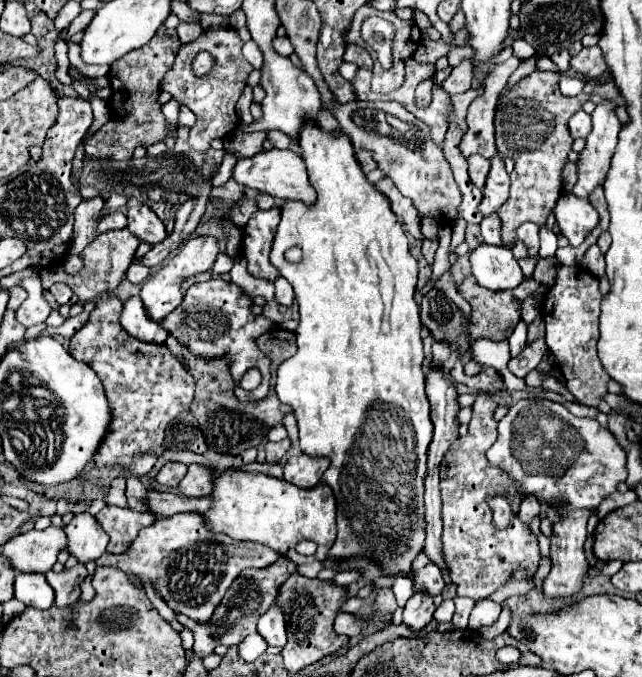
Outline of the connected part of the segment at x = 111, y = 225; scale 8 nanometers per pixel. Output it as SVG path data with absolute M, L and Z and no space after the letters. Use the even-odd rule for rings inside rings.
M109 212L97 226L99 232L109 232L109 230L121 230L127 228L127 216L123 212Z

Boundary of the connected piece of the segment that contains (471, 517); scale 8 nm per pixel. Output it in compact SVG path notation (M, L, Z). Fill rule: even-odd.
M487 394L477 396L467 436L453 442L439 466L443 500L443 552L449 564L451 580L457 584L457 594L473 600L483 600L501 586L509 584L517 570L523 570L525 576L533 576L541 560L537 536L529 530L529 526L515 518L507 530L495 530L491 510L485 504L485 496L509 492L513 510L519 510L519 498L513 490L513 482L503 470L493 468L485 458L487 448L497 440L497 422L493 420L495 408L497 404Z

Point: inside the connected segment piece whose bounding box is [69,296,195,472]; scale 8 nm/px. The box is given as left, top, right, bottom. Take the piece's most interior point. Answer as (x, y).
(147, 387)

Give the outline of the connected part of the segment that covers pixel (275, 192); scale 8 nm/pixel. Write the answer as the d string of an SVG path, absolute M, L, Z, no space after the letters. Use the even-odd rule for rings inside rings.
M271 148L269 152L259 152L251 158L241 158L241 160L237 160L237 164L233 168L233 180L245 188L253 188L257 192L271 194L273 198L279 198L279 200L303 200L305 204L315 202L315 190L311 188L311 184L307 180L305 162L293 150Z

